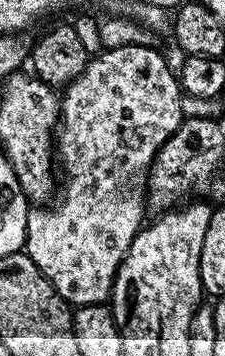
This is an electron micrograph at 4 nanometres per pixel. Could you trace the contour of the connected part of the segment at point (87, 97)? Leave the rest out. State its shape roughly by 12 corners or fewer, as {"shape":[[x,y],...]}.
{"shape":[[151,44],[61,94],[61,193],[25,253],[102,306],[144,225],[145,175],[185,121]]}

